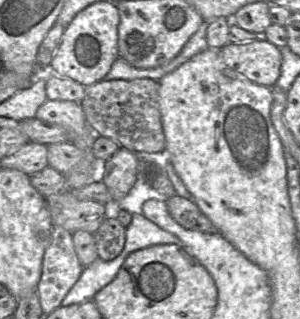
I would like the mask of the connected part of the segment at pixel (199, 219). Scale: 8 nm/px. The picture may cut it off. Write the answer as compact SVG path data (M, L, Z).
M176 195L167 202L170 215L185 229L203 233L218 233L211 220L200 210L194 201Z

